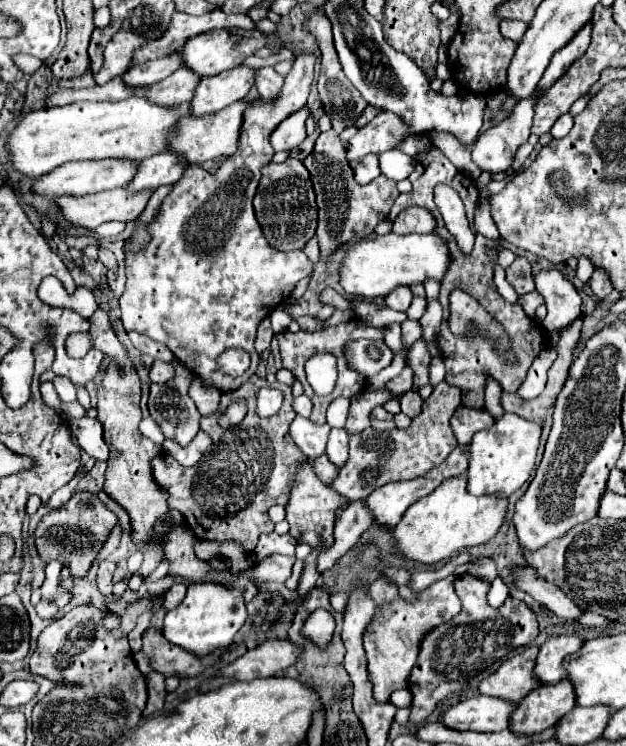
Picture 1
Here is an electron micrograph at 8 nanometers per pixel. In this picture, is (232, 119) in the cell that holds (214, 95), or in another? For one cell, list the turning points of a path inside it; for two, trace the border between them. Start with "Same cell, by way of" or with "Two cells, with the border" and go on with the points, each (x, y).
Two cells, with the border (189, 116), (203, 118), (204, 115), (213, 115), (214, 113), (218, 113), (218, 111), (221, 111), (222, 109), (229, 107), (231, 104), (244, 100)

